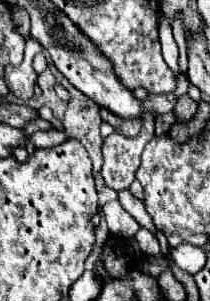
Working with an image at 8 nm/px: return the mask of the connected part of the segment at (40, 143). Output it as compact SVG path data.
M39 130L39 132L33 132L33 134L29 136L29 142L31 142L35 148L51 148L51 146L57 146L57 144L61 144L61 142L65 142L65 140L67 140L65 132L59 132L59 130L49 130L49 132Z

